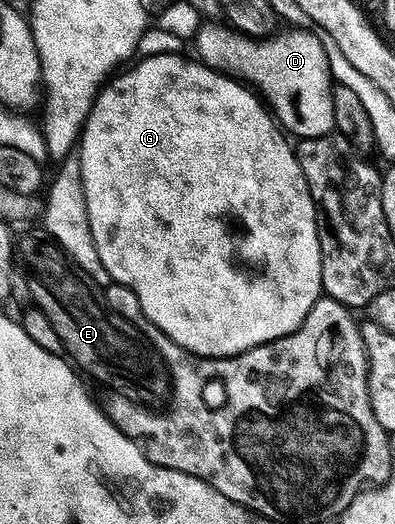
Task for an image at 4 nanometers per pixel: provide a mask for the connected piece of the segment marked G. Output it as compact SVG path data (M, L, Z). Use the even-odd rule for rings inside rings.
M177 53L140 58L133 70L117 73L97 93L78 143L82 188L86 192L86 212L90 232L94 236L94 248L98 248L98 256L109 279L130 288L144 315L183 350L200 358L233 358L243 350L293 334L322 296L317 208L308 191L306 176L302 176L293 143L287 142L285 131L266 109L265 103L245 83L221 74L219 70L212 70L199 60L184 57L183 53Z

